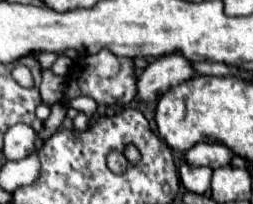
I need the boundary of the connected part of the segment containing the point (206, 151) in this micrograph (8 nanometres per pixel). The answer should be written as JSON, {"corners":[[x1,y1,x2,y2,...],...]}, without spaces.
{"corners":[[195,144,191,150,185,152,185,160,193,166,209,166,209,168,219,168,219,166,227,166,233,158,233,152,223,146,223,144]]}

